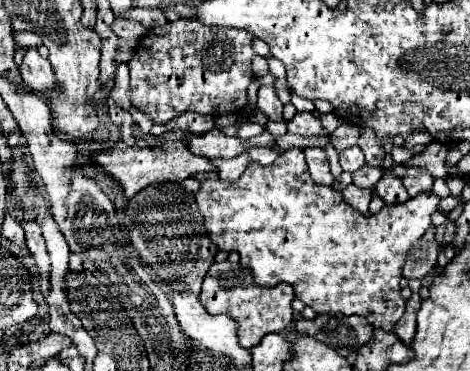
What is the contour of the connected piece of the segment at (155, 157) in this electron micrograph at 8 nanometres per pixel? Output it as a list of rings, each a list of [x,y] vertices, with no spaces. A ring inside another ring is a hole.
[[[167,141],[167,145],[159,147],[159,149],[151,149],[151,147],[127,147],[125,143],[119,143],[115,147],[111,147],[109,151],[101,151],[93,155],[93,161],[97,165],[101,165],[109,175],[113,175],[119,185],[125,191],[125,197],[133,197],[135,193],[139,193],[141,189],[155,185],[155,183],[169,183],[169,181],[181,181],[191,177],[193,173],[199,171],[215,171],[215,167],[209,163],[209,159],[193,155],[187,145],[183,145],[181,141]]]

